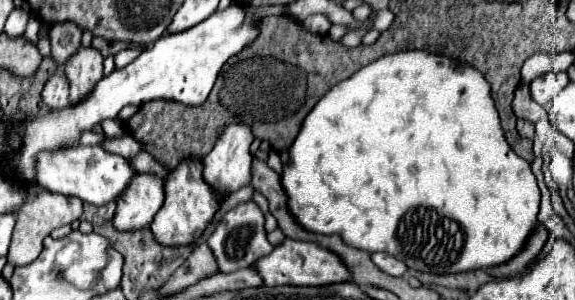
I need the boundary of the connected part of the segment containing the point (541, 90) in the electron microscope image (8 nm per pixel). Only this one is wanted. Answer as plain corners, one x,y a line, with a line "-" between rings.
548,73
548,75
542,75
538,77
532,85
530,85
530,93
532,93
532,99
542,105
542,107
548,107
556,95
556,79
554,79
554,73

